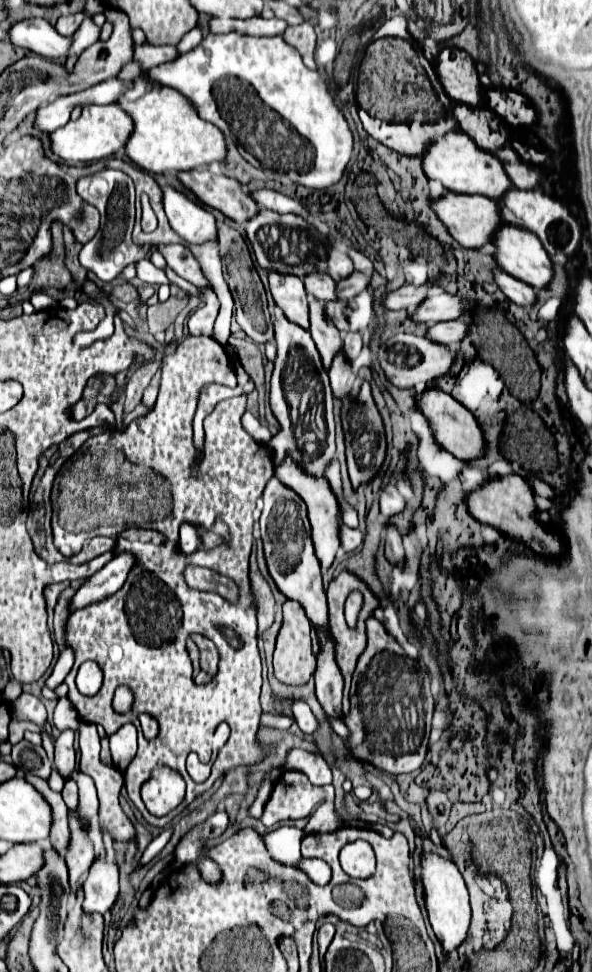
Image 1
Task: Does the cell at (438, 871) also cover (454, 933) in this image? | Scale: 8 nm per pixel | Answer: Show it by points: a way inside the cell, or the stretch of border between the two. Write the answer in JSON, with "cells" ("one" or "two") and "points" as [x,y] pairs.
{"cells":"one","points":[[443,902]]}

